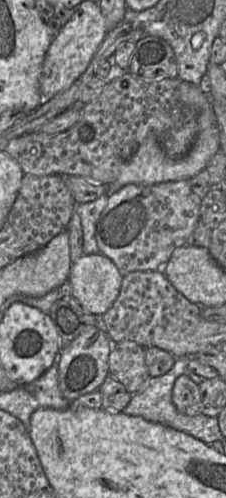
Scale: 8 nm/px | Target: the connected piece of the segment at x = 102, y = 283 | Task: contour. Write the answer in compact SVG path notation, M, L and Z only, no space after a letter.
M102 253L82 255L72 263L69 277L74 297L82 308L103 315L117 298L123 276Z

